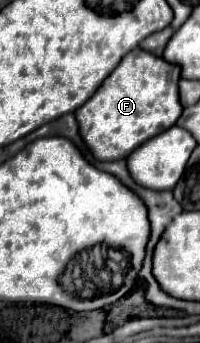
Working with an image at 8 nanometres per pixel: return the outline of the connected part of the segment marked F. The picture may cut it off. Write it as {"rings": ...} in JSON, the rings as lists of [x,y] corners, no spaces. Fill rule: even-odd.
{"rings":[[[141,48],[131,50],[119,62],[103,86],[75,112],[79,132],[97,160],[127,158],[149,138],[169,130],[179,120],[183,106],[179,102],[181,66],[171,64]]]}

